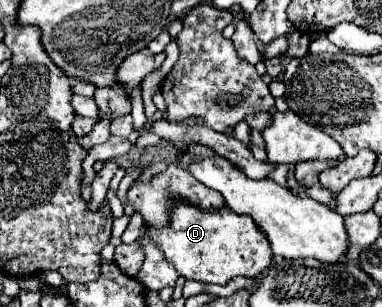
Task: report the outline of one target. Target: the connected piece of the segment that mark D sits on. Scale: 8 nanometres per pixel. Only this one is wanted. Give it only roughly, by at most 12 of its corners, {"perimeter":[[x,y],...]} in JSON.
{"perimeter":[[175,203],[151,231],[179,275],[227,285],[271,265],[251,217]]}

